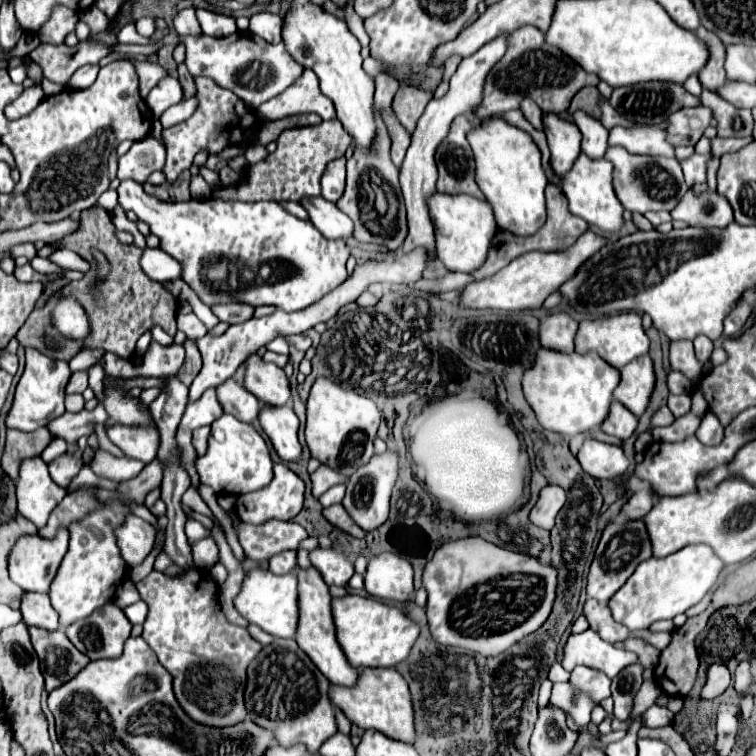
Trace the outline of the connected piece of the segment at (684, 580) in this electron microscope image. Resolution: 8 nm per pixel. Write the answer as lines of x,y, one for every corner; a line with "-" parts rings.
688,545
668,557
650,557
636,567
632,577
608,601
612,617
630,631
648,629
654,621
674,619
696,605
708,591
718,587
724,577
724,563
706,545

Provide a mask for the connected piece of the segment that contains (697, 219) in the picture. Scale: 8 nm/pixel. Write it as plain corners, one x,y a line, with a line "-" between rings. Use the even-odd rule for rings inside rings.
690,189
670,215
688,227
728,227
734,221
730,203
718,191
694,193

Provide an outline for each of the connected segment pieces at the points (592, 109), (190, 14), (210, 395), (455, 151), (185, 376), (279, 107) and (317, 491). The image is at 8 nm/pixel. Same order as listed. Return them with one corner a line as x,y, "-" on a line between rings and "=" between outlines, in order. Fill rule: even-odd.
584,87
584,89
580,89
574,95
568,111
576,111
576,109
582,109
588,115
600,119
600,91
596,87
=
188,7
182,9
176,17
174,17
174,29
178,35
202,35
200,23
196,19
196,9
=
208,389
208,391
204,391
204,395
198,401
192,401
186,407
186,413
184,413
184,417
180,421
180,427
178,427
178,433
176,433
176,441
182,447
182,463
192,477
192,485
196,485
198,489
200,489
200,481
198,481
196,469
194,469
196,451
192,447
192,431
196,427
202,427
202,425
212,425
212,421
216,421
222,413
224,411
218,403
216,391
=
466,115
452,121
450,133
436,149
438,181
436,189
442,193
466,193
484,199
482,191
474,181
474,159
466,133
472,129
=
190,341
184,343
184,349
186,349
186,359
184,359
184,365
182,365
182,369
178,371
176,377
188,387
188,383
192,383
192,379
198,375
202,359
200,359
200,353
198,353
194,343
190,343
=
310,75
300,77
292,87
288,87
276,99
262,103
258,113
264,115
268,121
276,121
276,119
282,119
288,115
300,115
300,113
316,113
324,121
336,119
332,101
326,95
322,95
318,87
318,79
=
320,465
320,467
310,475
310,479
312,479
312,495
314,495
314,497
320,497
320,495
322,495
324,491
328,491
330,487
346,481
344,475
332,471
332,469
326,467
326,465

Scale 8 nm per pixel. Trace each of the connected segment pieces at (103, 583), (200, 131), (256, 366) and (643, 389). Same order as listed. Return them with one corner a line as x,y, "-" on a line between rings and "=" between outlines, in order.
158,459
148,463
138,477
124,481
116,487
116,497
110,501
104,501
102,507
96,511
90,511
84,519
70,525
70,545
68,551
60,563
60,571
56,573
56,579
52,579
52,587
48,589
48,597
56,613
60,615
60,625
66,627
68,623
74,623
78,619
84,619
92,615
98,607
112,601
116,587
126,579
128,565
120,555
120,549
116,545
114,529
124,525
126,515
130,515
130,503
144,505
146,495
160,487
162,481
162,465
=
194,77
196,83
196,99
198,107
192,113
190,119
184,123
178,123
170,129
164,129
164,141
166,141
166,165
164,173
168,181
174,181
184,169
188,169
200,151
208,151
208,155
218,155
230,145
250,145
254,133
260,129
260,117
256,111
252,111
240,97
236,97
232,91
220,87
212,79
=
258,353
248,355
244,367
246,367
246,375
242,385
252,395
256,395
256,399
276,407
292,403
290,385
280,367
276,367
274,363
264,363
264,359
=
648,355
634,359
628,367
620,367
620,383
616,387
614,399
620,401
634,415
642,415
650,393
654,389
654,369

